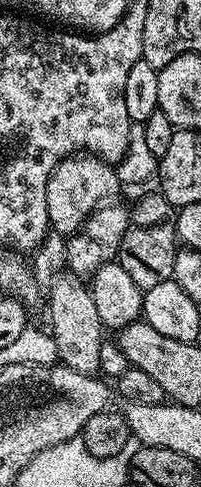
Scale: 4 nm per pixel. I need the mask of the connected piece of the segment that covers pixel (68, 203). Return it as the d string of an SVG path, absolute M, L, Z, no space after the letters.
M83 152L65 157L48 179L48 219L51 230L63 235L75 233L98 206L107 204L113 198L110 196L117 189L120 189L118 171L111 162Z

